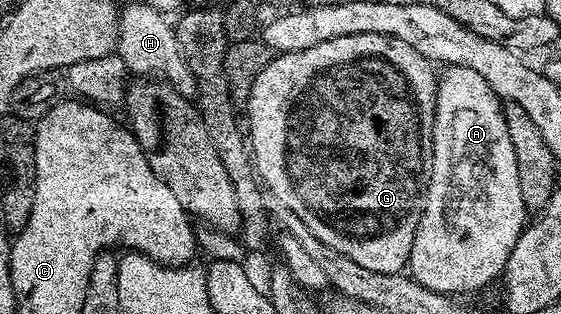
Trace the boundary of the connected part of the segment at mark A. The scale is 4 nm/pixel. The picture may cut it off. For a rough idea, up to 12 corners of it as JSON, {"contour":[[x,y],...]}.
{"contour":[[469,67],[435,86],[409,273],[504,276],[529,214],[501,99]]}

